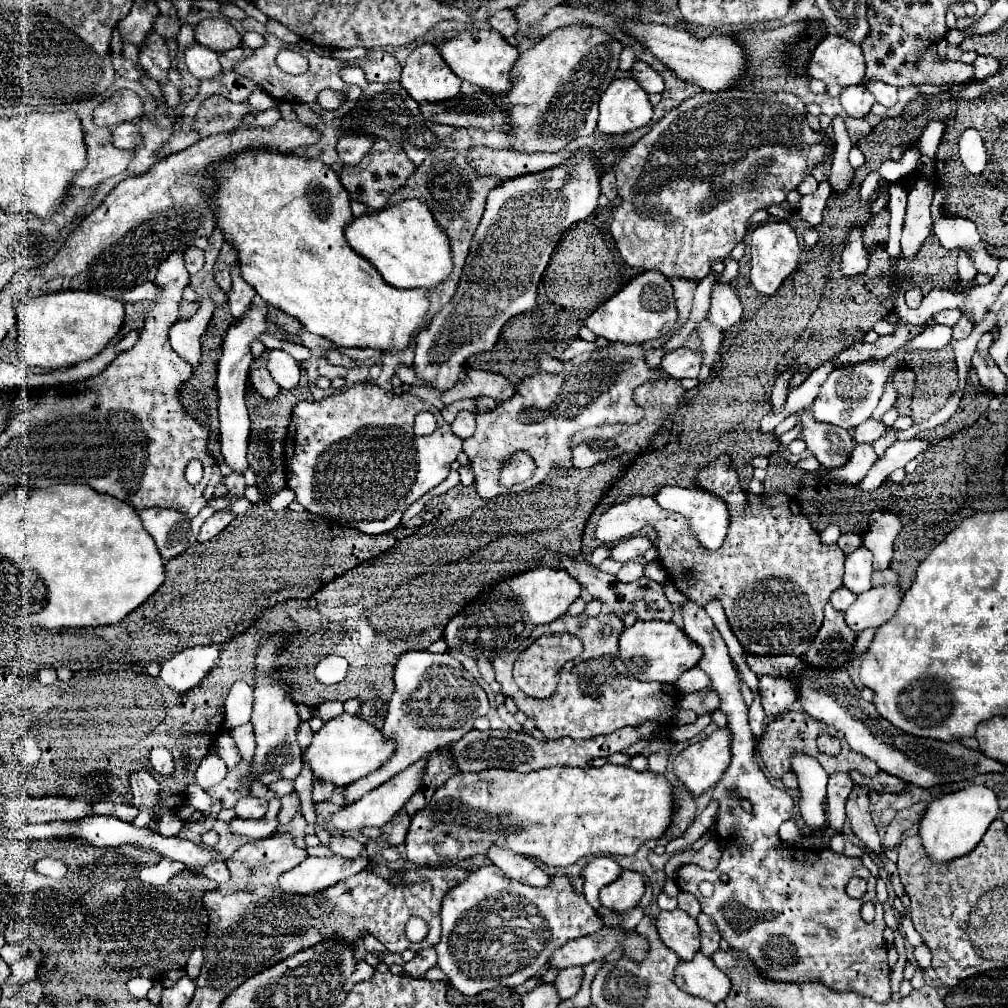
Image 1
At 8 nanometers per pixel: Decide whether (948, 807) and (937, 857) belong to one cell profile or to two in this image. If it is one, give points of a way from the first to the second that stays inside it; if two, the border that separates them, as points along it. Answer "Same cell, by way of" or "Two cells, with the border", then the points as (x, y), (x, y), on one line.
Same cell, by way of (941, 840)

